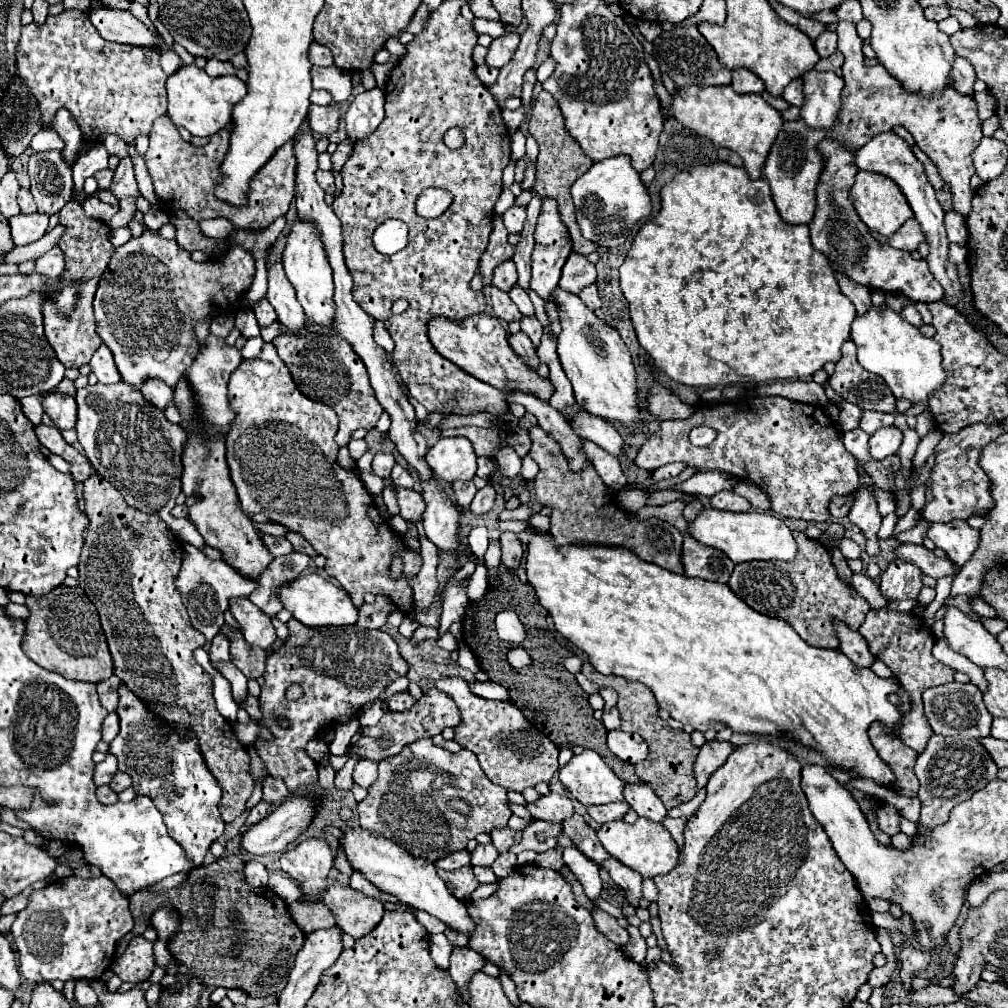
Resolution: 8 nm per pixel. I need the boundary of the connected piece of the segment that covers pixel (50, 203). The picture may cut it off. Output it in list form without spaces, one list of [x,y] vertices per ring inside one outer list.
[[[58,150],[34,152],[28,160],[28,174],[38,212],[56,214],[72,200],[72,168],[62,160]]]

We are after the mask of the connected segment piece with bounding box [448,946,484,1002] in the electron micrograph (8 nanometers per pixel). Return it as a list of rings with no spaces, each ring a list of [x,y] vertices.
[[[456,946],[450,954],[450,970],[448,972],[450,972],[452,980],[456,982],[456,986],[462,990],[462,996],[466,1002],[468,1002],[468,992],[466,992],[468,978],[474,972],[478,972],[482,966],[484,966],[484,958],[468,946],[462,946],[462,948]]]

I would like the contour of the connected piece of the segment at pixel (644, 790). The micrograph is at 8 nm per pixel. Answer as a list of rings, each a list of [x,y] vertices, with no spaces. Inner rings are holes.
[[[626,784],[624,796],[626,802],[638,812],[638,816],[650,818],[654,822],[662,822],[668,816],[668,810],[664,808],[662,800],[648,784]]]

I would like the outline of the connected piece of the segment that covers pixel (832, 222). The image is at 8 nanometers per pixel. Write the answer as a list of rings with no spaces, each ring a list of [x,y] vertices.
[[[830,136],[818,142],[816,148],[822,152],[824,170],[816,186],[816,216],[810,222],[814,248],[820,250],[830,260],[830,264],[834,264],[834,270],[838,274],[846,274],[850,282],[868,286],[872,290],[898,292],[906,298],[912,298],[914,302],[944,300],[944,288],[934,278],[934,274],[930,274],[928,262],[924,258],[916,260],[906,250],[896,250],[888,244],[880,244],[856,214],[850,200],[850,188],[858,174],[854,150]]]

